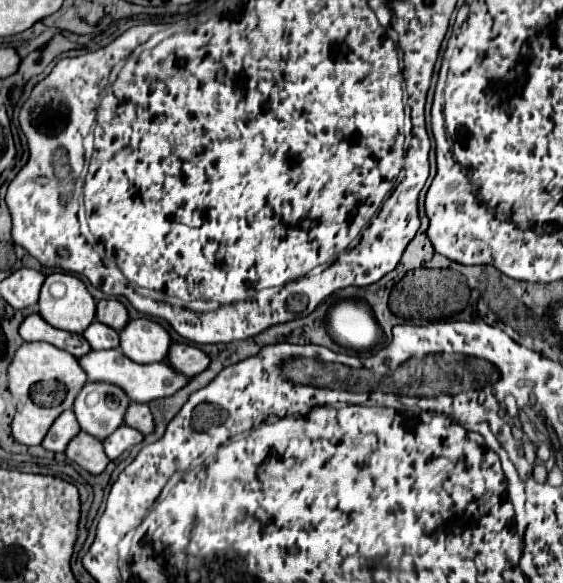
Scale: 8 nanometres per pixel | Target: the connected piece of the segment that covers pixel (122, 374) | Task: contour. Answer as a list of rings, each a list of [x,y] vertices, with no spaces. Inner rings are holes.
[[[120,349],[90,351],[90,353],[82,355],[82,357],[78,357],[78,363],[86,371],[88,381],[112,383],[112,385],[120,387],[136,403],[148,403],[152,399],[174,395],[180,387],[184,387],[184,383],[188,383],[188,377],[176,375],[166,361],[150,363],[150,365],[140,365],[140,363],[134,363],[132,359],[128,359],[124,353],[120,353]]]

